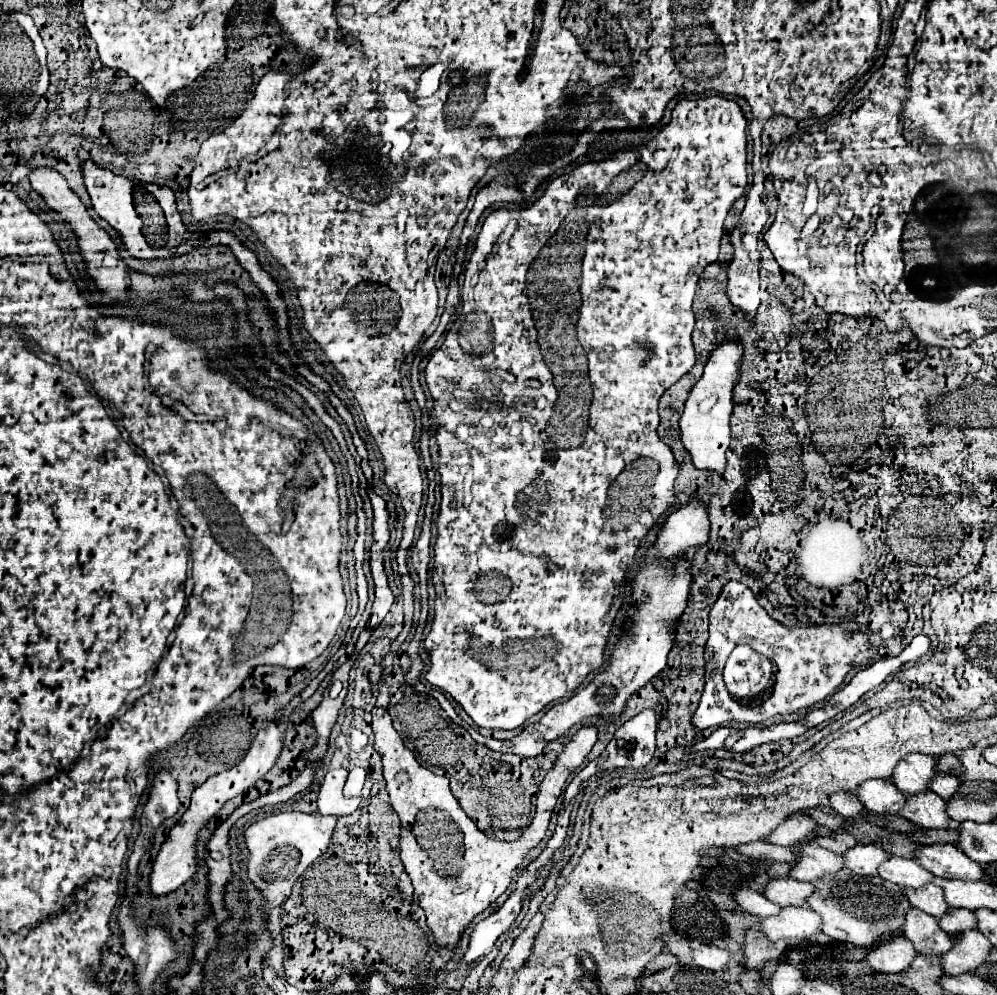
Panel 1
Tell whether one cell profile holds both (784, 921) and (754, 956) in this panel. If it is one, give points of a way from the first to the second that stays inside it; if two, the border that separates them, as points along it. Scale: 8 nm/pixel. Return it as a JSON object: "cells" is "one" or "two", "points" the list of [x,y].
{"cells":"two","points":[[757,926],[758,929],[762,932],[762,935],[767,936],[769,940],[777,941],[784,939],[787,941]]}

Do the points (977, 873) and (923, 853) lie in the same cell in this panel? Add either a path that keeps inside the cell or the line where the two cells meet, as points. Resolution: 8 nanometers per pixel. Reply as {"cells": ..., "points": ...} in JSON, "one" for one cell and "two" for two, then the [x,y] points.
{"cells":"one","points":[[965,865]]}

